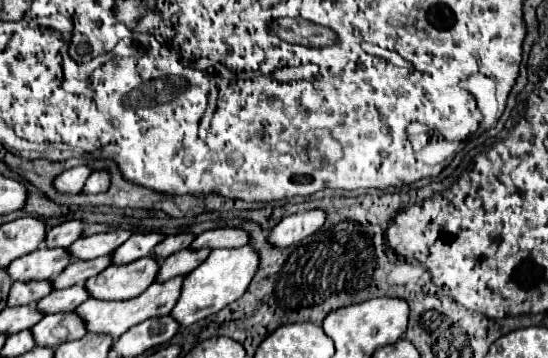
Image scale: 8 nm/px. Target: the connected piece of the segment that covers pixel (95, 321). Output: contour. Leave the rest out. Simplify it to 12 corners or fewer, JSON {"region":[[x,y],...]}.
{"region":[[185,276],[155,282],[131,300],[89,298],[77,308],[89,332],[119,338],[171,314]]}

